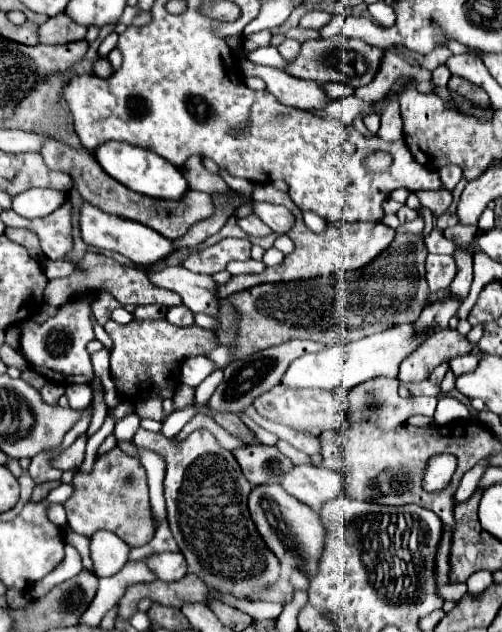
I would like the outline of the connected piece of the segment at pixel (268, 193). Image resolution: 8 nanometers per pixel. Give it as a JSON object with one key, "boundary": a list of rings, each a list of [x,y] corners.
{"boundary":[[[263,183],[263,185],[255,185],[255,191],[251,195],[255,201],[269,201],[269,203],[277,203],[277,205],[285,205],[293,215],[295,215],[295,203],[291,201],[291,197],[283,191],[277,191],[271,183]]]}

